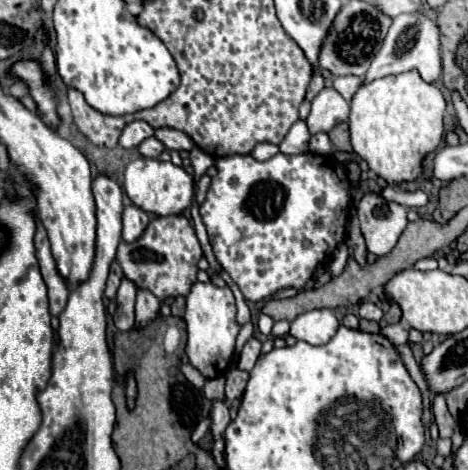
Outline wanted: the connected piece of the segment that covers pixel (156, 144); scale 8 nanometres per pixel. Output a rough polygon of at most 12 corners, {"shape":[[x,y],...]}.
{"shape":[[145,139],[139,153],[145,157],[159,157],[165,149],[159,139]]}

